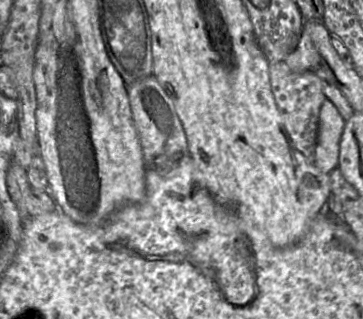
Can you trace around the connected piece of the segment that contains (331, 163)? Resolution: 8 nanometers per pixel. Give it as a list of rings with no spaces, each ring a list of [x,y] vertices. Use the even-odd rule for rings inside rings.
[[[325,99],[319,114],[318,138],[314,164],[322,172],[330,174],[338,167],[340,142],[345,120],[329,100]]]

